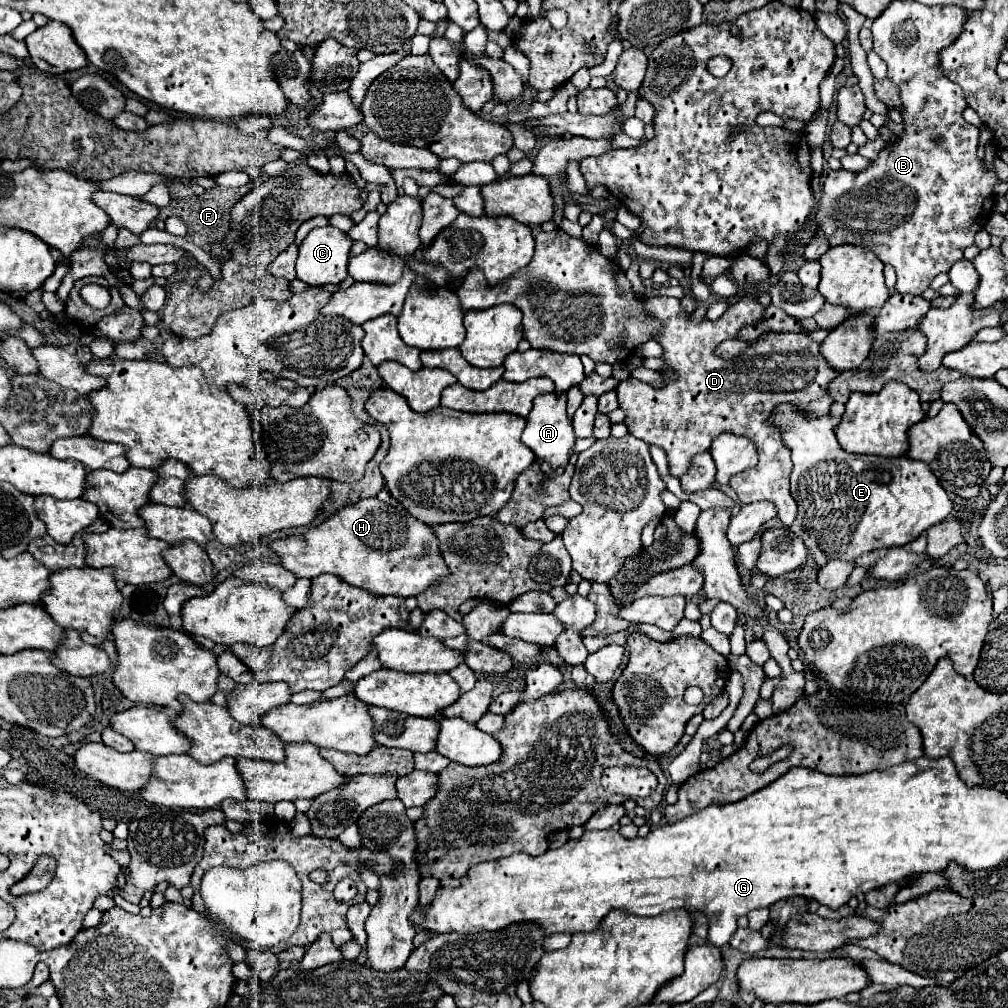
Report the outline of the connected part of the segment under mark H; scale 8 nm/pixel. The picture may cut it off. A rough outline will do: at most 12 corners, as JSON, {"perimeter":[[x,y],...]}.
{"perimeter":[[378,498],[270,548],[296,578],[418,596],[448,572],[432,528]]}

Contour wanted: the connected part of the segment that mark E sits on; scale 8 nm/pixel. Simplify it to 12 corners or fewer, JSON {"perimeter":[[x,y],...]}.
{"perimeter":[[778,404],[798,522],[828,558],[904,546],[952,512],[924,462],[840,448]]}

